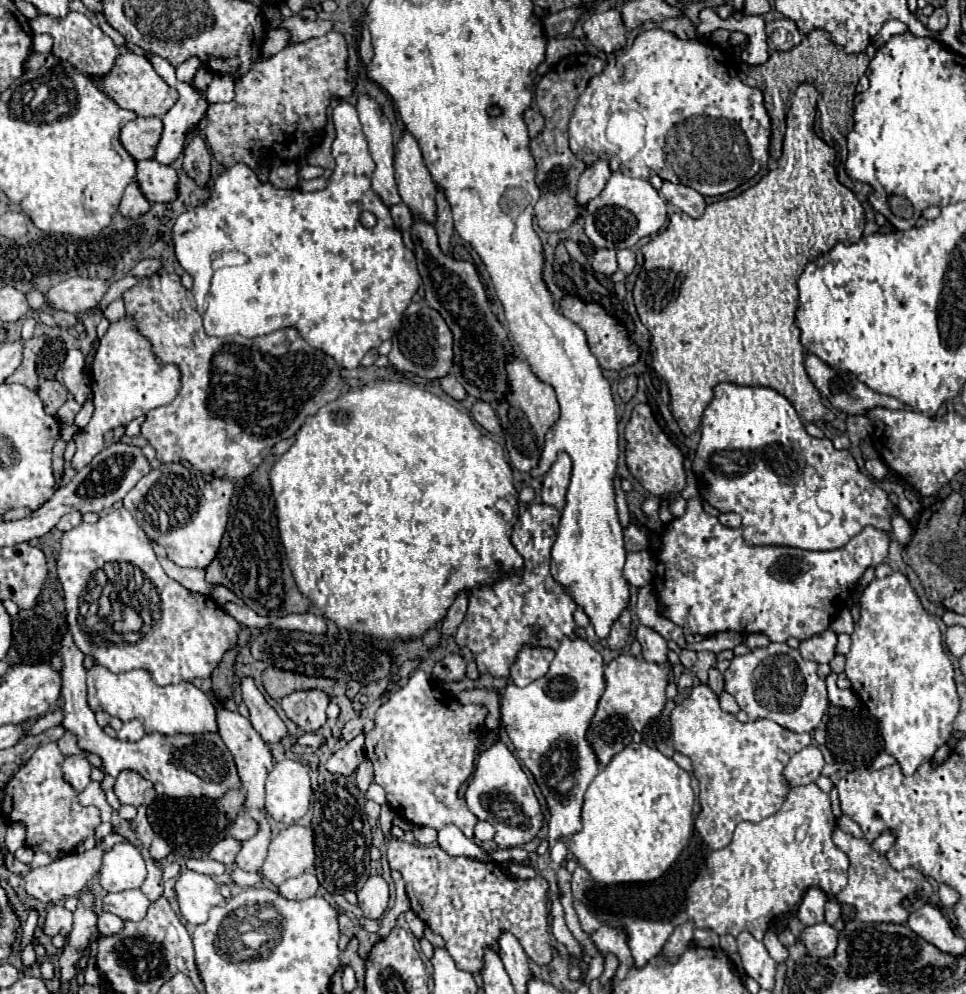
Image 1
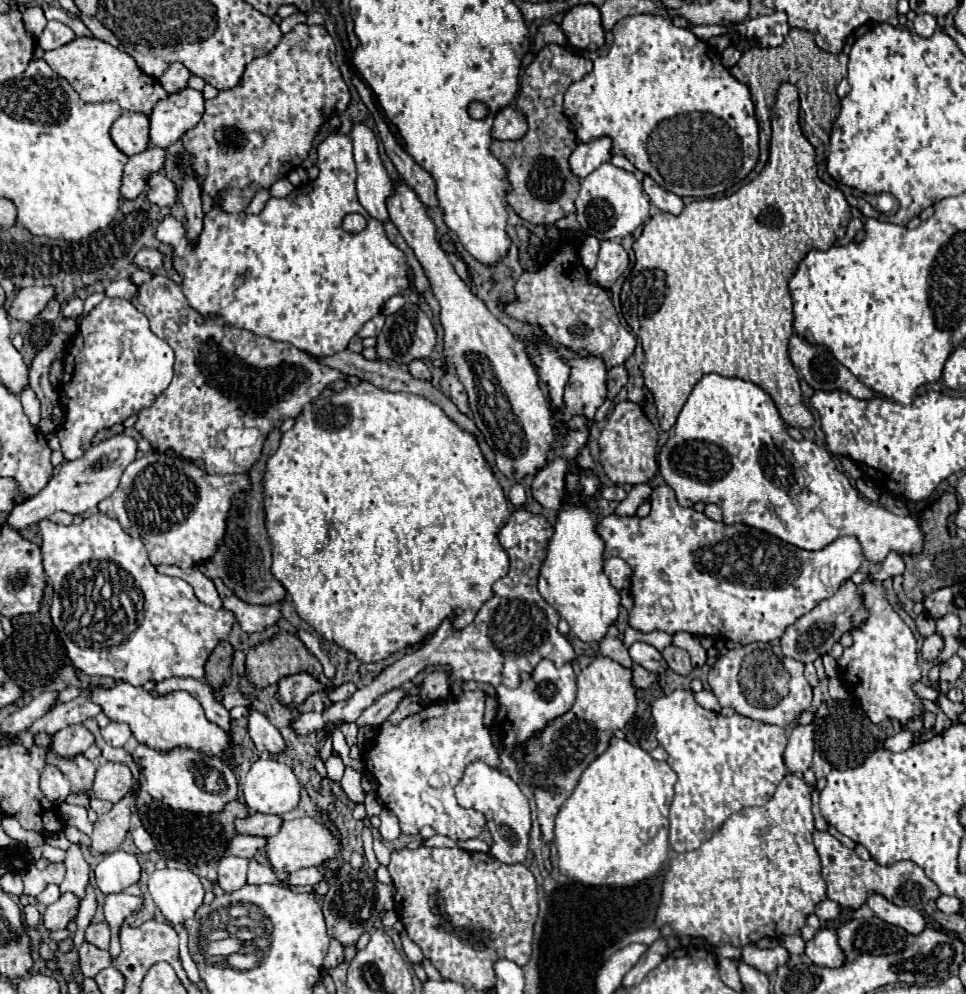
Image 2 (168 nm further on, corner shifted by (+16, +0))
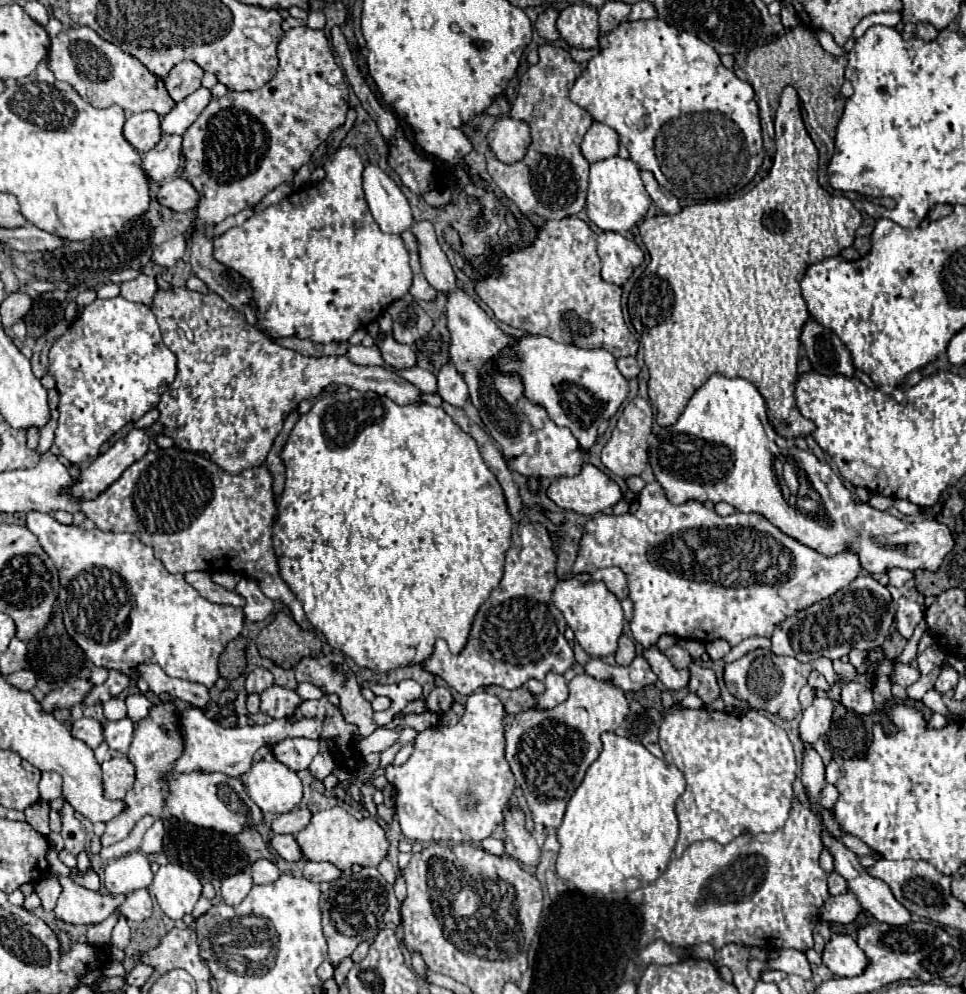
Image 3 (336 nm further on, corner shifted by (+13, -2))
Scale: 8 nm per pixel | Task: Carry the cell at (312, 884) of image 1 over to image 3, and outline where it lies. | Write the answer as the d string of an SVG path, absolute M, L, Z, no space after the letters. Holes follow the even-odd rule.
M305 862L305 868L303 868L303 878L311 880L311 882L333 882L341 872L331 866L329 862Z

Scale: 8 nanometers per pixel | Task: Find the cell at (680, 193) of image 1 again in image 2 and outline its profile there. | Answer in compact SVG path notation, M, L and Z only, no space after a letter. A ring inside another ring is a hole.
M644 176L642 186L644 186L644 192L648 194L650 202L654 206L658 206L662 212L676 214L676 216L682 212L682 208L684 208L682 198L676 196L676 194L672 194L672 192L668 192L668 190L664 190L664 188L660 188L660 186L656 186L656 182L650 176Z

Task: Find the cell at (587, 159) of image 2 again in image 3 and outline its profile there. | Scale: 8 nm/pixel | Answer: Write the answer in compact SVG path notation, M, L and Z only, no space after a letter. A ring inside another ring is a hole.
M593 122L593 126L587 130L583 142L581 142L583 158L593 164L611 156L617 156L619 152L619 136L613 128L603 126L599 122Z

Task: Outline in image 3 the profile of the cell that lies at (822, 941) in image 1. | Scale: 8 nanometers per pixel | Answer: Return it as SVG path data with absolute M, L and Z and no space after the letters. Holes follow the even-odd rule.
M849 934L831 936L821 958L835 976L859 976L867 966L867 956Z

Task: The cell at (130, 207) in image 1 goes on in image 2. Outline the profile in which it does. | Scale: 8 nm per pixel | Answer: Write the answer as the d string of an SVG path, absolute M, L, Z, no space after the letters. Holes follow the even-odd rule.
M148 146L144 152L130 156L124 166L124 178L122 178L122 196L126 200L134 200L140 192L144 192L148 176L162 170L166 162L166 150Z

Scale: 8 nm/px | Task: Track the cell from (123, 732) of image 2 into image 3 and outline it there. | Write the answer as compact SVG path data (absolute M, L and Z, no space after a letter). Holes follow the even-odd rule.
M123 718L123 720L117 720L117 722L107 722L105 742L109 744L111 750L127 754L131 740L133 740L133 722L129 718Z

